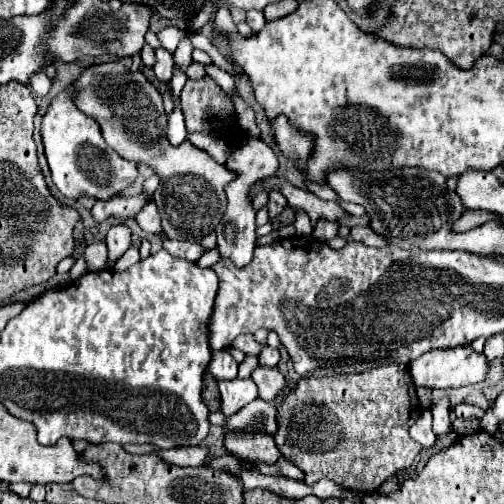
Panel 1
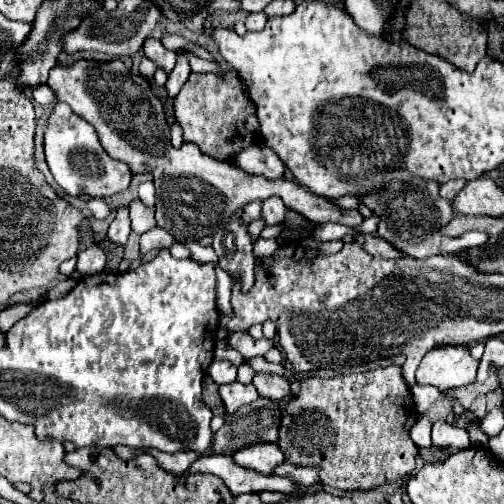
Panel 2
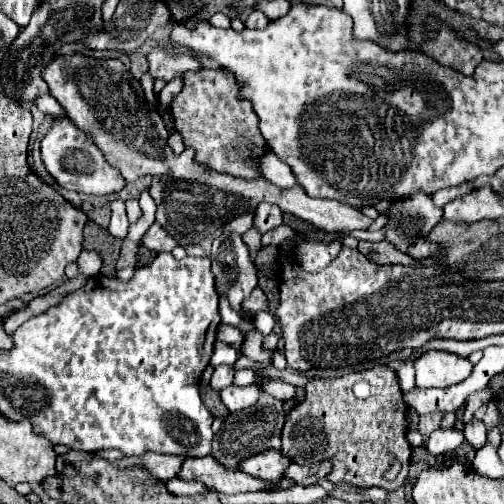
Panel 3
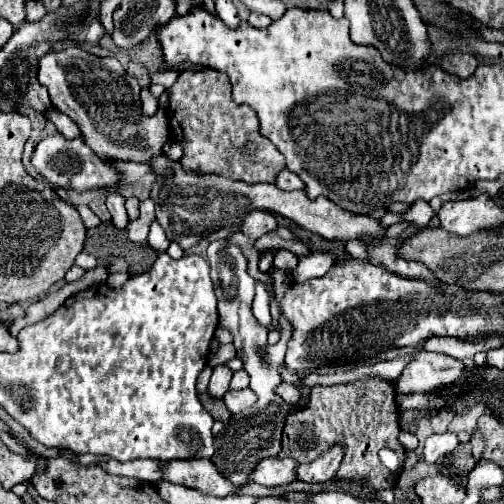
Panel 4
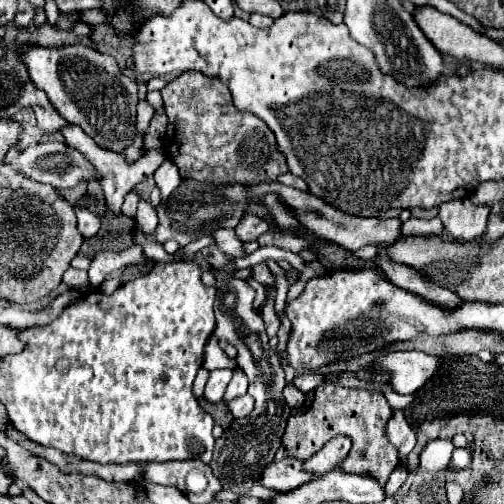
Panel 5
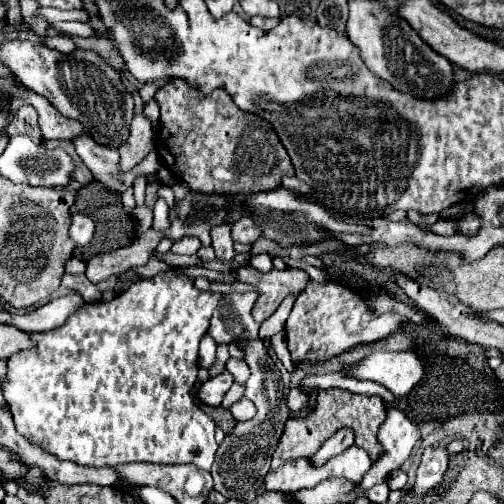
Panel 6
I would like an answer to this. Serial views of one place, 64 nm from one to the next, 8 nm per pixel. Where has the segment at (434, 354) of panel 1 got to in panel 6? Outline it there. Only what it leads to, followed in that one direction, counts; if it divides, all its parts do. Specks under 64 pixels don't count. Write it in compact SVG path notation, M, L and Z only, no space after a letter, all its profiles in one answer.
M378 352L366 356L356 368L348 368L348 374L360 380L372 380L386 386L396 396L406 396L426 372L422 354L408 352Z

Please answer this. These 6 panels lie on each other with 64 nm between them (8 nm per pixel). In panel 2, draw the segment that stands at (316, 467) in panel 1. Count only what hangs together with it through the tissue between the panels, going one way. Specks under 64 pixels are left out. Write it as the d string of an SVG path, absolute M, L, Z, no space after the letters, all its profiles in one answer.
M386 366L338 378L302 378L300 394L282 410L278 446L288 462L320 468L320 482L324 486L340 490L372 490L384 482L408 478L414 470L418 446L408 432L416 422L416 416L416 404L412 402L410 386L402 378L400 366Z

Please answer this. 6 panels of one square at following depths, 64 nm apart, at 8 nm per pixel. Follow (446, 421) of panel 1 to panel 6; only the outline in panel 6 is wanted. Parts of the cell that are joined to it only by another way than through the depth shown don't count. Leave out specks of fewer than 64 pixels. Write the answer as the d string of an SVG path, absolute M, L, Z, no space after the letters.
M430 446L424 450L416 482L414 482L414 500L420 500L430 488L438 486L448 468L448 448L446 446Z

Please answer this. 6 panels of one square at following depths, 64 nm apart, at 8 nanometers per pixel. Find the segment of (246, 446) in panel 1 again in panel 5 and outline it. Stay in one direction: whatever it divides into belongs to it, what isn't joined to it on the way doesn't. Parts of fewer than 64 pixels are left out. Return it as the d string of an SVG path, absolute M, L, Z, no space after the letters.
M284 458L284 460L272 462L264 468L264 472L260 476L260 484L286 492L286 490L302 486L304 482L310 482L312 478L314 478L314 474L304 472L300 460Z

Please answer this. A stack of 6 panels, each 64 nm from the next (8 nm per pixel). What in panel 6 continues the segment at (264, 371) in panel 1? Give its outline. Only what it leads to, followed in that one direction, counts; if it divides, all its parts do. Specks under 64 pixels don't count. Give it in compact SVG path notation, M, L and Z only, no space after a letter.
M290 388L288 394L286 394L286 398L288 398L288 408L292 412L300 412L308 404L308 394L302 392L300 388Z

